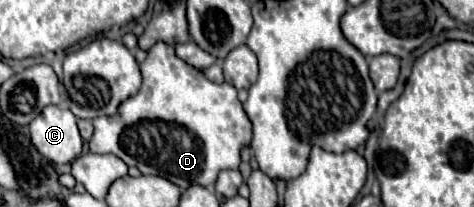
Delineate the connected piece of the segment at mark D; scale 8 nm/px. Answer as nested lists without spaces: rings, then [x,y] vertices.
[[[157,42],[141,64],[143,86],[139,94],[127,98],[113,116],[101,116],[93,120],[95,134],[89,140],[89,148],[95,154],[115,154],[127,166],[139,168],[141,174],[161,176],[179,188],[189,188],[193,184],[211,188],[221,170],[237,170],[241,164],[239,152],[243,146],[251,144],[253,132],[251,122],[237,98],[237,90],[229,84],[215,84],[205,78],[203,70],[185,64],[177,54],[175,46]]]

